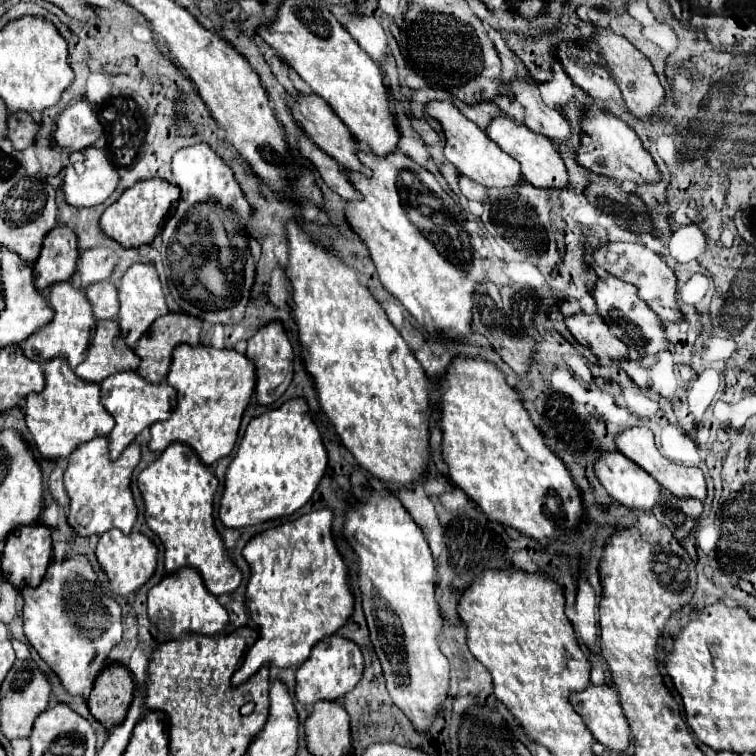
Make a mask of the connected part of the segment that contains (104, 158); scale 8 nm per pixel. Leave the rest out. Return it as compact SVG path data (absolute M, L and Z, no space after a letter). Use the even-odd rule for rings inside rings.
M87 147L85 151L75 151L69 157L69 165L63 169L63 191L65 199L73 207L93 207L103 203L117 187L121 175L119 167L113 163L111 153L107 149L97 149L97 147ZM75 163L83 163L83 171L75 171Z

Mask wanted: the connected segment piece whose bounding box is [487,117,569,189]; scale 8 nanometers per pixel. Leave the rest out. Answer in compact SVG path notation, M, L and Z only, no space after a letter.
M509 117L493 119L491 125L487 127L487 135L503 151L507 151L513 159L517 159L521 163L523 177L525 177L525 181L531 181L531 185L543 187L543 189L565 189L565 187L569 187L569 173L567 173L567 167L561 159L561 153L557 151L557 147L547 137L531 131L527 125L511 121Z

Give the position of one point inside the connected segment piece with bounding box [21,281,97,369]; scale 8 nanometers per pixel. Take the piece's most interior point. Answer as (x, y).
(68, 334)

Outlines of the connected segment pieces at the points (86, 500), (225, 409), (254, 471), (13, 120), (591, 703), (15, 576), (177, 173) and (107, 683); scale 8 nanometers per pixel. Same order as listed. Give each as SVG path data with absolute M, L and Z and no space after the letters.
M101 435L99 439L91 439L81 443L69 455L69 467L65 471L65 487L71 497L71 509L67 521L79 535L103 535L109 529L121 529L123 533L131 533L133 523L137 519L137 505L131 491L131 477L135 467L141 461L141 445L133 441L117 461L111 461L109 453L109 437Z
M187 343L175 347L167 381L179 391L179 403L167 421L151 425L149 447L153 451L165 451L169 443L181 441L193 447L207 465L227 457L237 443L241 417L255 393L255 373L255 361L235 349L193 347Z
M305 397L285 401L273 411L255 417L243 435L239 451L225 475L219 519L223 525L241 529L277 517L287 517L301 509L327 469L327 449L323 437L309 415Z
M19 111L19 113L9 115L9 131L7 131L7 137L13 141L13 147L15 149L21 151L21 149L31 147L35 143L37 131L39 131L39 123L35 123L29 113Z
M591 685L587 691L571 695L571 701L599 743L613 751L629 749L631 727L619 703L619 691L615 687Z
M35 523L15 529L7 537L1 557L7 581L15 587L23 583L39 585L51 563L51 551L53 539L49 527Z
M197 143L191 147L179 149L173 155L173 177L175 177L173 183L177 187L181 187L181 201L178 200L179 207L189 207L193 203L201 203L201 201L215 201L215 203L221 201L219 205L233 207L245 223L253 221L253 209L247 203L243 189L233 175L233 169L207 143Z
M111 663L103 669L95 681L89 695L89 709L95 719L99 719L107 729L119 725L133 701L133 675L121 663Z

